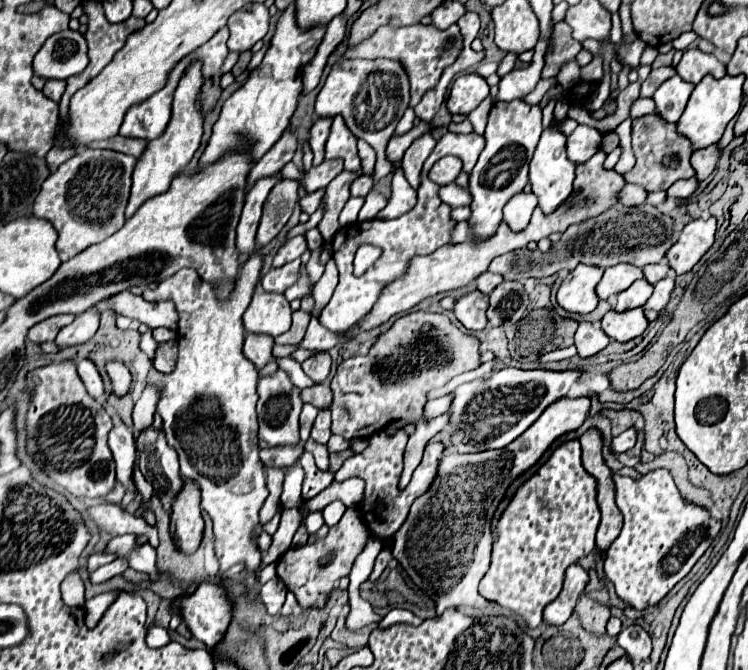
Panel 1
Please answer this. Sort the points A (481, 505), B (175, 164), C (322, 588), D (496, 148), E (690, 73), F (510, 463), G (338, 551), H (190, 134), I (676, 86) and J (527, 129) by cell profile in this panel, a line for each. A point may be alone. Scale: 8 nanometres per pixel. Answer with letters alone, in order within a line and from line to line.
A F
B H
C G
D J
E
I

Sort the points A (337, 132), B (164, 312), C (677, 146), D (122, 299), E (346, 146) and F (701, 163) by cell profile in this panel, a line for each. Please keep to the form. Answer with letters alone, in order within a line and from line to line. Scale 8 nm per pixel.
A E
B D
C
F

